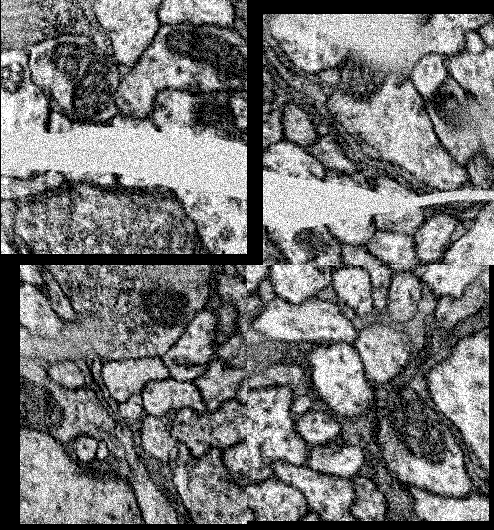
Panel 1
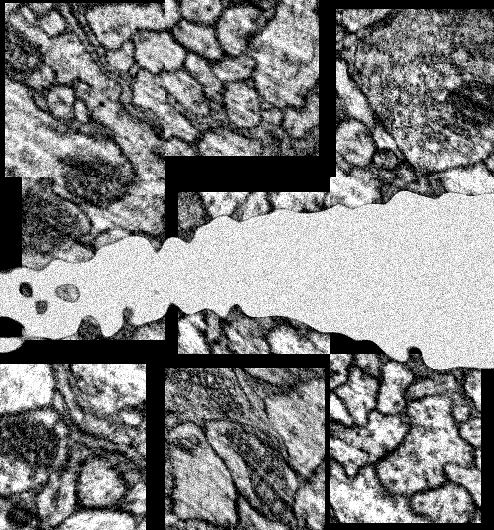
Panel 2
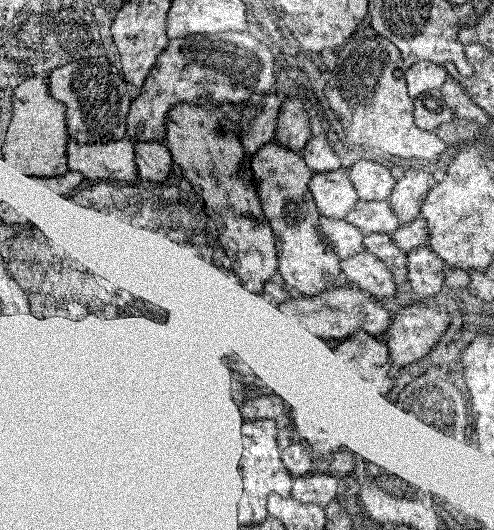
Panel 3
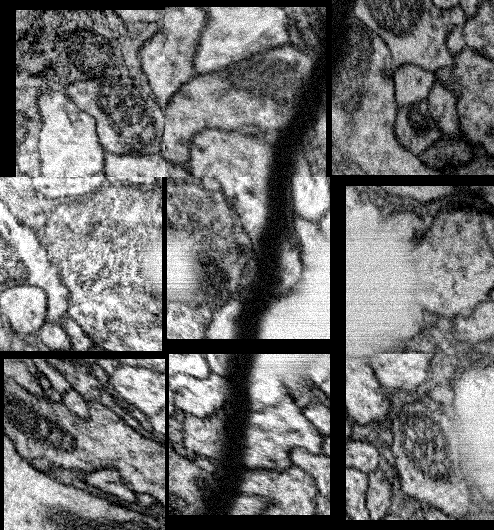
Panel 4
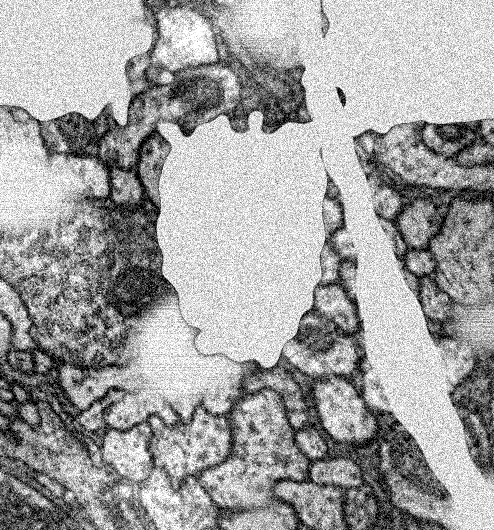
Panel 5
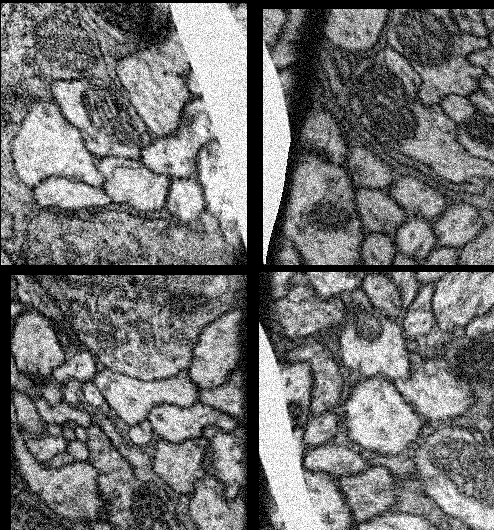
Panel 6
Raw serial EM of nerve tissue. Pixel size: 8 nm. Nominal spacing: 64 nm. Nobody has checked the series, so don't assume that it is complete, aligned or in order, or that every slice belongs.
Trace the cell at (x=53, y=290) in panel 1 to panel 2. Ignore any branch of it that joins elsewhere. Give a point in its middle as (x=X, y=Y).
(x=383, y=140)

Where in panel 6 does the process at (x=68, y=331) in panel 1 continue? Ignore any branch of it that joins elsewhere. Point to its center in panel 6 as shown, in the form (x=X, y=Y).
(x=73, y=394)

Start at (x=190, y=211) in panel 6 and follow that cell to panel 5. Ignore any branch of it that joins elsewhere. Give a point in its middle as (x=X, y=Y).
(x=126, y=189)

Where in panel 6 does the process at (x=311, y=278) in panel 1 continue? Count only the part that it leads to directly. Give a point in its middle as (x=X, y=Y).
(x=304, y=196)

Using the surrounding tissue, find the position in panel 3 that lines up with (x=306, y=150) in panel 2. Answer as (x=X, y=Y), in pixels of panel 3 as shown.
(x=493, y=313)

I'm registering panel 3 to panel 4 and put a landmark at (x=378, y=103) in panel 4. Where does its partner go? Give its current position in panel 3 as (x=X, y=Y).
(x=395, y=101)

